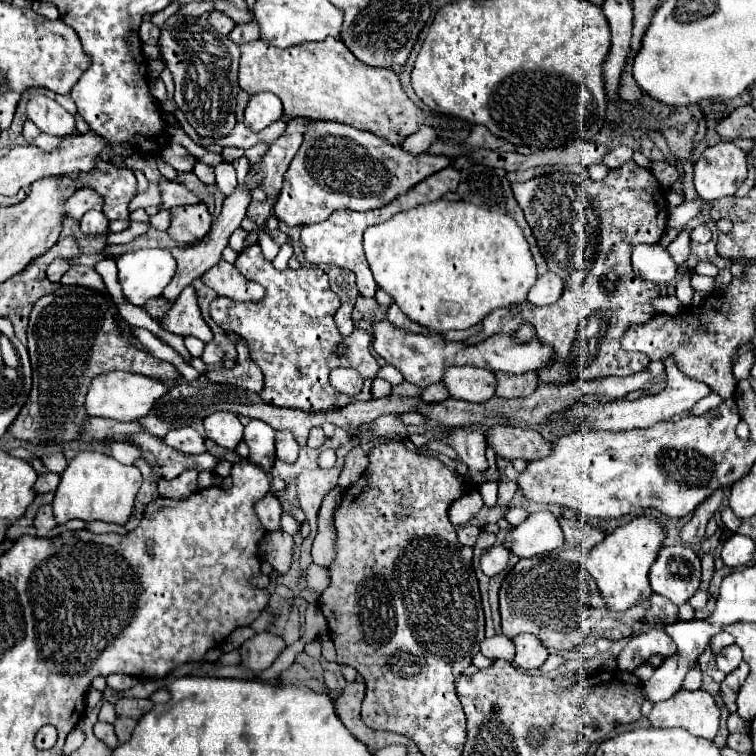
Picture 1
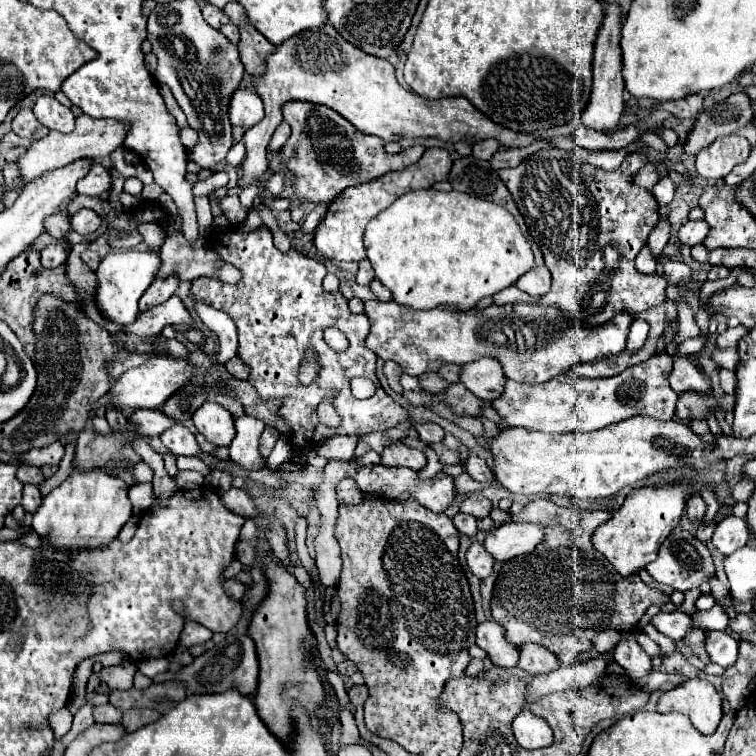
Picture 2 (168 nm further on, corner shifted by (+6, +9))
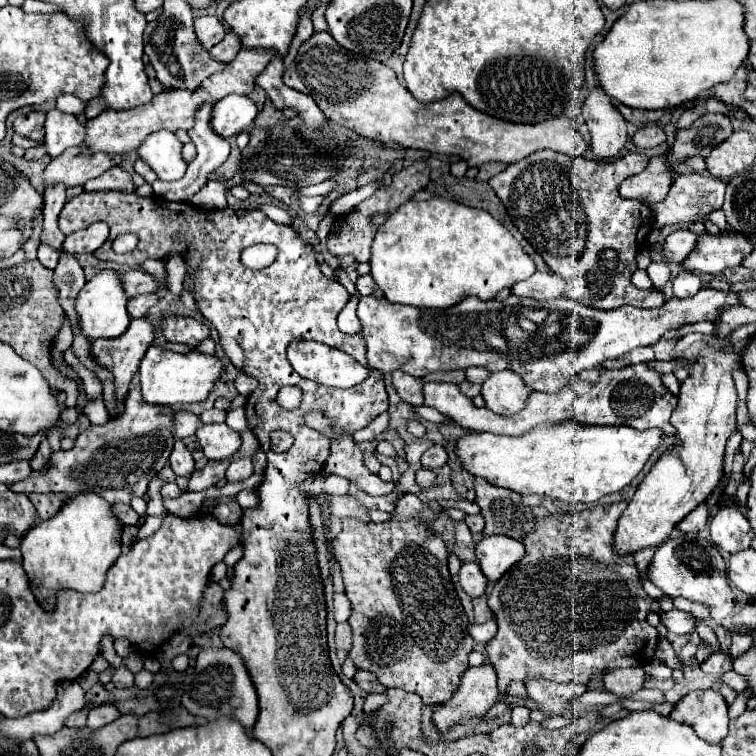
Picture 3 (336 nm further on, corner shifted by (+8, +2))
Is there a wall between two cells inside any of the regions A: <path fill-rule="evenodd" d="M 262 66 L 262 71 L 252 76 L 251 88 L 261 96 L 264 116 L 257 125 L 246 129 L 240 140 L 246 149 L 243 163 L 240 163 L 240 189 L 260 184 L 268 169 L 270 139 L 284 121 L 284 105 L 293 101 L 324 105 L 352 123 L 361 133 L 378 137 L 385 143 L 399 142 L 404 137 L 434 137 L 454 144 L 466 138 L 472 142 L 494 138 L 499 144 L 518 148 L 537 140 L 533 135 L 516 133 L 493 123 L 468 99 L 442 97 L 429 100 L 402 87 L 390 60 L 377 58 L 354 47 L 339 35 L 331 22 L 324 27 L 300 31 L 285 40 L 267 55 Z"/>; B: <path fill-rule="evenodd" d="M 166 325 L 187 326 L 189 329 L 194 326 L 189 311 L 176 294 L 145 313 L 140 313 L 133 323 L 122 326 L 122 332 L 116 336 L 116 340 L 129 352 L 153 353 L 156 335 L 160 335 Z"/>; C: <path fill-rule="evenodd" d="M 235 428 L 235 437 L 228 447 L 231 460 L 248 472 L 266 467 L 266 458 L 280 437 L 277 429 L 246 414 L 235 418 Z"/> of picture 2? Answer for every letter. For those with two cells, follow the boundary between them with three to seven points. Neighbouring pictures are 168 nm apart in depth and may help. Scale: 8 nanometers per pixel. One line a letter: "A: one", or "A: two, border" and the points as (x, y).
A: one
B: one
C: two, border (266, 426), (259, 437), (258, 444), (258, 450), (266, 457)

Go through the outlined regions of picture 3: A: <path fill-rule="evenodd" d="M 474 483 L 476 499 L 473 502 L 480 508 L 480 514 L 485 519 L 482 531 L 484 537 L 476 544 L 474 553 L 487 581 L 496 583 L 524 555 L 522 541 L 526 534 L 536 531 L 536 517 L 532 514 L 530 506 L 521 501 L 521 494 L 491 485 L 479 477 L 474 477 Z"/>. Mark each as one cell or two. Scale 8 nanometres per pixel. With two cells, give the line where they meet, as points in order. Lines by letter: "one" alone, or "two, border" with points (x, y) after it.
A: two, border (484, 536), (492, 534), (507, 535), (521, 541)

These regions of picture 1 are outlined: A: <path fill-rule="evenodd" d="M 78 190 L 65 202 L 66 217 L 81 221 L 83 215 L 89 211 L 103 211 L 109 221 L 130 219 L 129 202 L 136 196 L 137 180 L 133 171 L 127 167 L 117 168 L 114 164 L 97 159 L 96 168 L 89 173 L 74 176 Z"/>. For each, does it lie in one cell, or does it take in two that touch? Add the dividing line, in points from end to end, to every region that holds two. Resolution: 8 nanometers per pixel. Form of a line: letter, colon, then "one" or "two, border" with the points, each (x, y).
A: two, border (78, 188), (89, 186), (94, 189), (103, 198), (103, 210)

